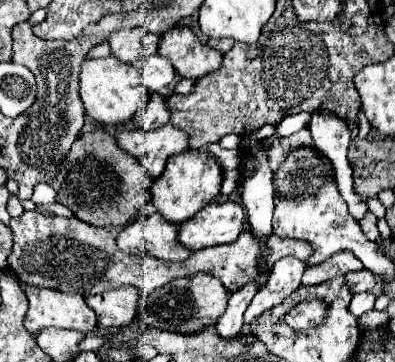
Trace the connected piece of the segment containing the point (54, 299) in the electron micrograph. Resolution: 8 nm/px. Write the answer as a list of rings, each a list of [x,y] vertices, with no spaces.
[[[29,285],[21,287],[29,299],[29,309],[23,323],[29,333],[37,335],[45,327],[75,329],[81,333],[97,329],[97,315],[85,303],[81,293],[51,291],[47,287]]]

